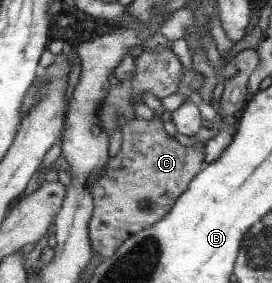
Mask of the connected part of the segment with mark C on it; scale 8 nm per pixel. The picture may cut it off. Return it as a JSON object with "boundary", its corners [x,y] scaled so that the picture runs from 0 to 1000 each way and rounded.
{"boundary":[[[515,413],[456,428],[449,527],[401,562],[393,611],[360,625],[327,671],[346,724],[327,788],[338,908],[401,912],[474,837],[621,760],[654,696],[688,675],[717,618],[739,611],[750,505],[676,519],[618,477],[599,438],[585,413],[559,428]]]}

